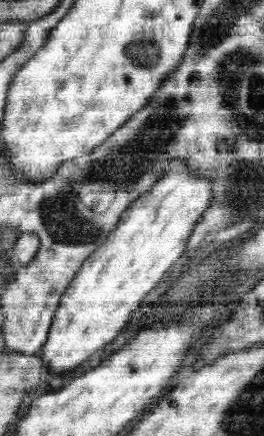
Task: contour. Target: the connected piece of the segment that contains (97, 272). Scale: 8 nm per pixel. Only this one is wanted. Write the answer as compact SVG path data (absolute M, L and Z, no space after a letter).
M179 157L171 160L161 180L132 202L115 230L85 260L67 286L39 353L43 368L55 375L71 370L94 352L101 352L119 334L143 298L183 256L193 228L205 214L211 196L213 183L208 178L191 173Z

